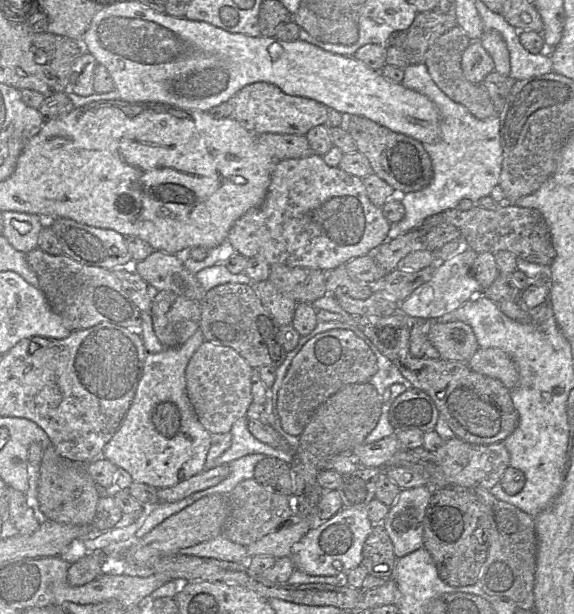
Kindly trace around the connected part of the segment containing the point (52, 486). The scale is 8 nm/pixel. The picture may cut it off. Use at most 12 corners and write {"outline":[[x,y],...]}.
{"outline":[[51,444],[36,501],[46,520],[90,525],[103,491]]}

